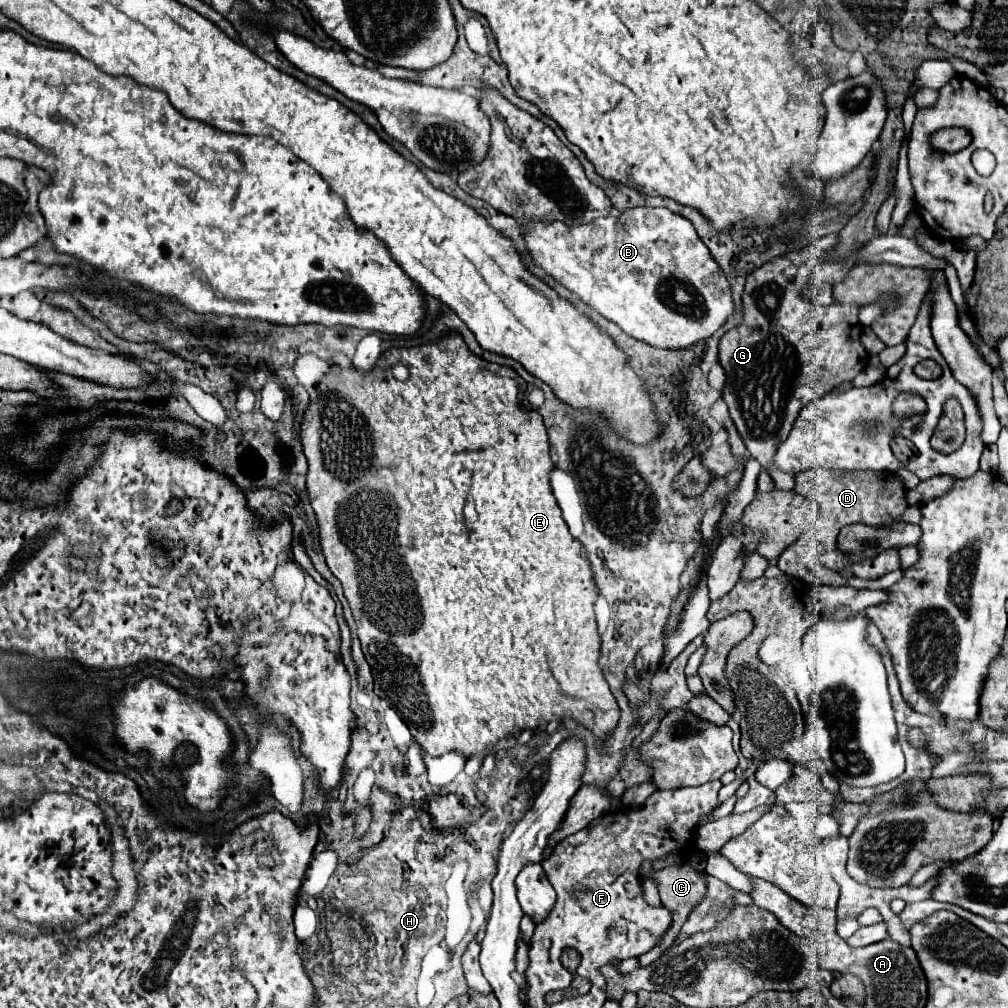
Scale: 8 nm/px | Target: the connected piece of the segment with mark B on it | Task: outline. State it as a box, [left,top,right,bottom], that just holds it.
[522,206,734,348]

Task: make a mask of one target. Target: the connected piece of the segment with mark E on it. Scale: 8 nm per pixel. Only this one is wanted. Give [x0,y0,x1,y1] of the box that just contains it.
[300,332,620,758]

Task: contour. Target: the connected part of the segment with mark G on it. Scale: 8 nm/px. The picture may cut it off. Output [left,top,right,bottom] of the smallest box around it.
[718,244,866,454]

